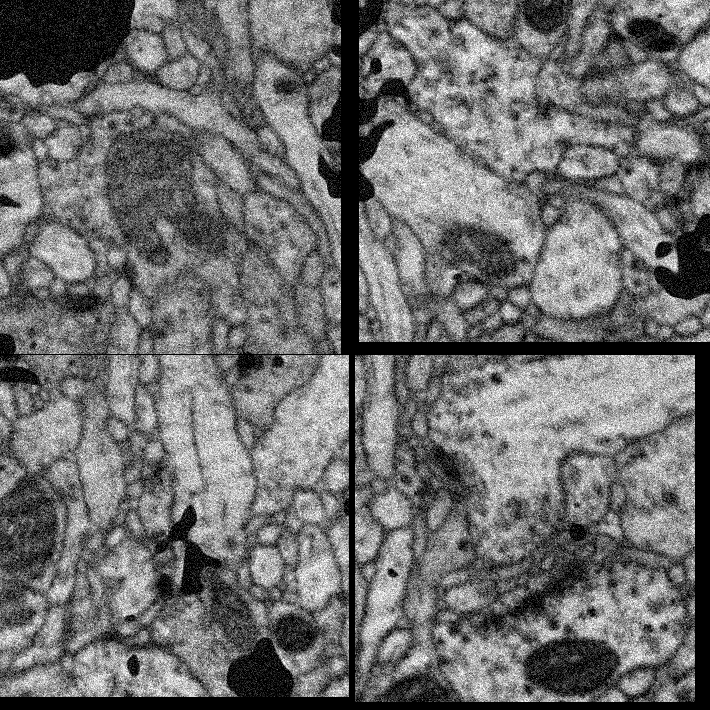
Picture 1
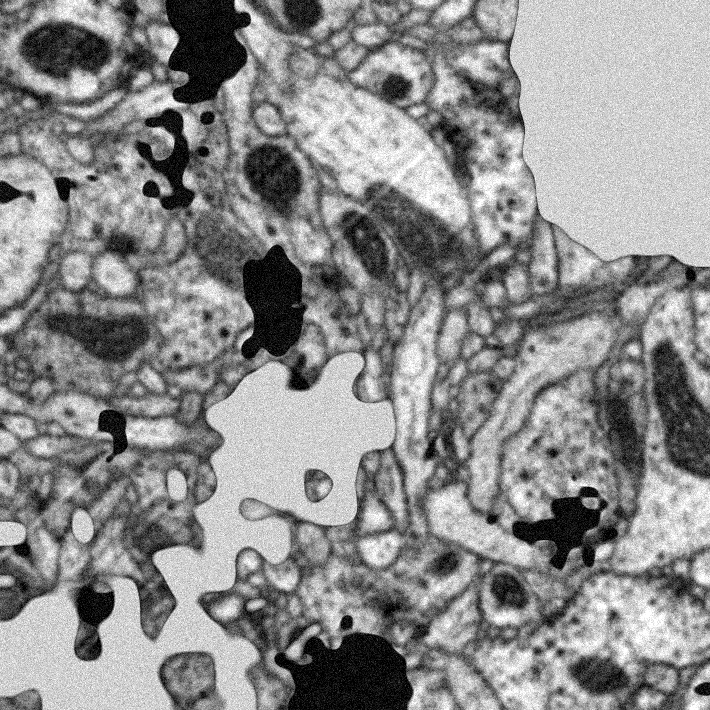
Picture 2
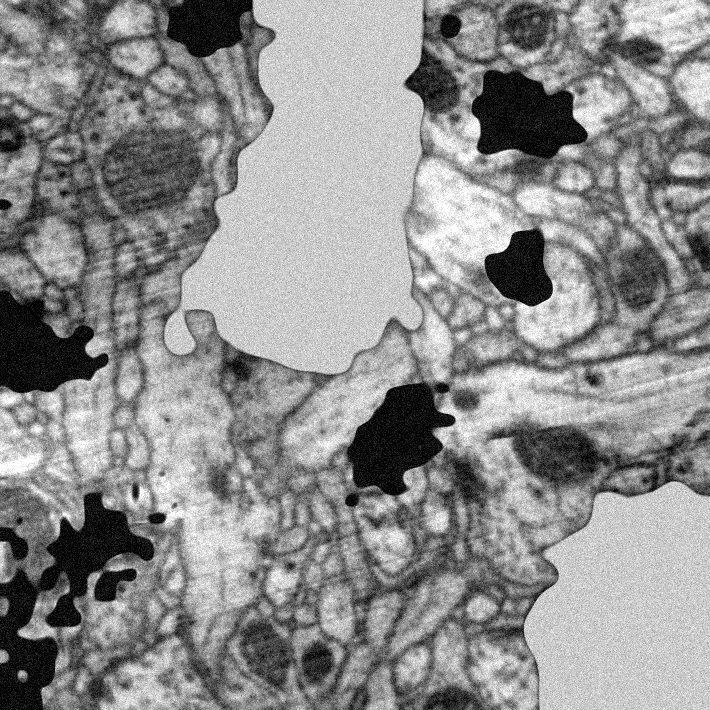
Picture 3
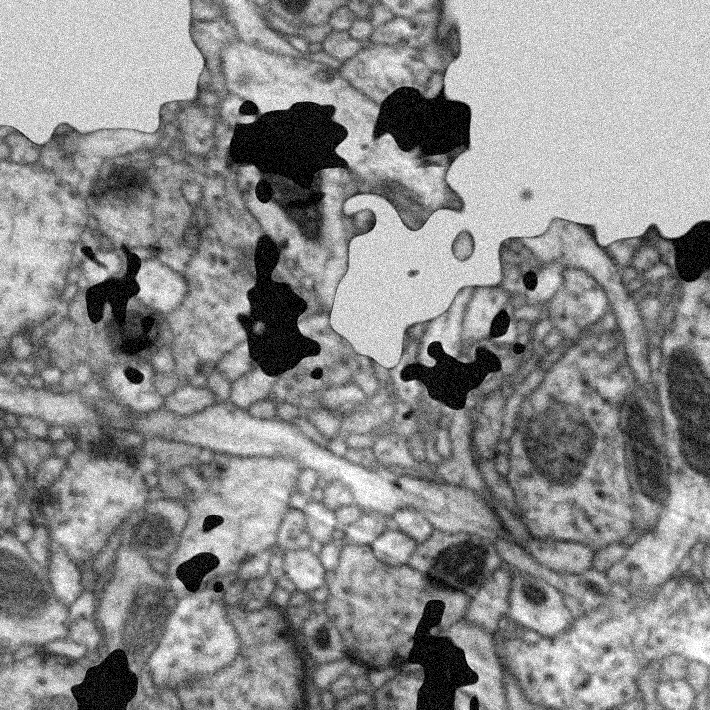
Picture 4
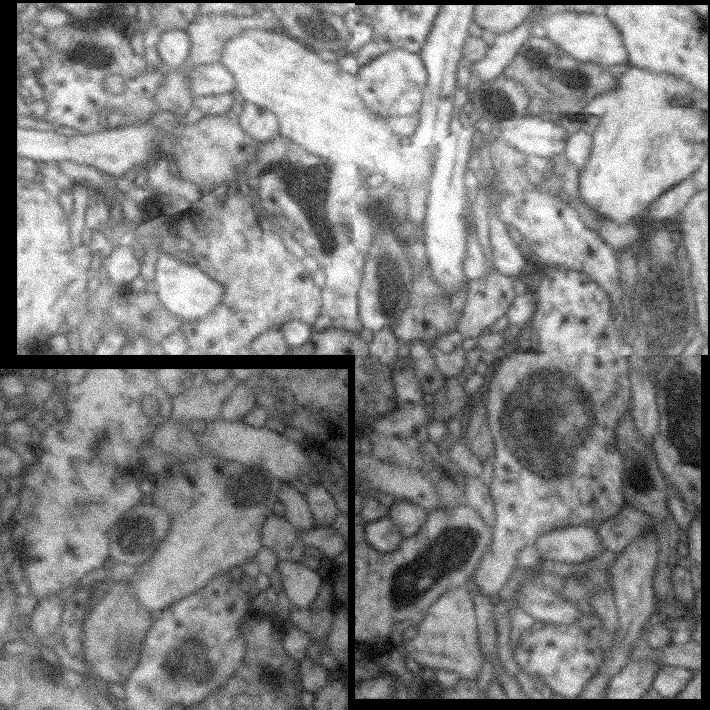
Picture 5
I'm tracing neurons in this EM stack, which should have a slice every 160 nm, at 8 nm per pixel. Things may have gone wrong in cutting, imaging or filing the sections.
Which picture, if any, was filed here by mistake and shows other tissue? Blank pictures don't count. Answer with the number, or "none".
none

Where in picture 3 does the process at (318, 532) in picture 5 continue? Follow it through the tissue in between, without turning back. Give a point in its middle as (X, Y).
(436, 508)

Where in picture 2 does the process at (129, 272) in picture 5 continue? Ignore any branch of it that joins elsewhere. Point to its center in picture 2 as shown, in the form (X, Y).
(75, 266)

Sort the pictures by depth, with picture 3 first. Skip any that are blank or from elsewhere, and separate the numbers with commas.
3, 1, 2, 4, 5

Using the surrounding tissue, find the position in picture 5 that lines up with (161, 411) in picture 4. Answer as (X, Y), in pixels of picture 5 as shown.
(151, 421)

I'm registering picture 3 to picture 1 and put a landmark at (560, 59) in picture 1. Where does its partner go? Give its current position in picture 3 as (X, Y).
(542, 74)

